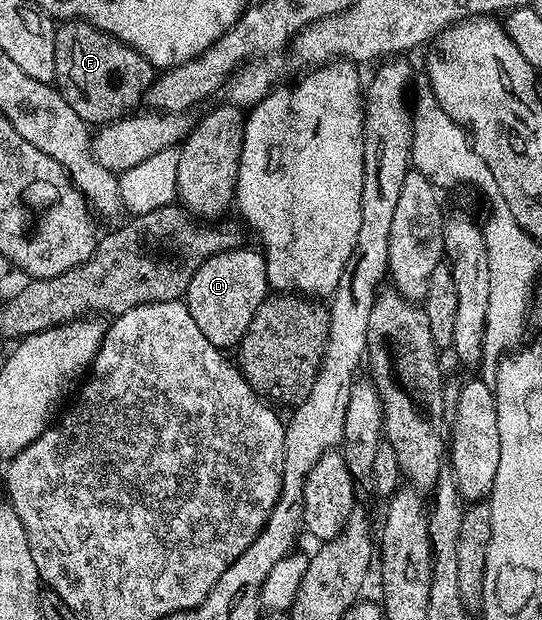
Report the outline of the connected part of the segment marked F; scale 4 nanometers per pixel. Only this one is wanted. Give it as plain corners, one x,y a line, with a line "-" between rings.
64,20
55,27
54,40
54,68
56,69
56,76
54,85
59,90
61,96
66,100
66,104
70,104
70,108
74,108
74,112
78,112
78,116
82,116
82,120
89,124
103,124
105,122
117,122
120,118
127,118
129,114
133,113
137,109
136,106
139,102
145,101
148,89
156,81
158,74
149,62
140,55
139,52
133,47
128,46
122,40
118,40
114,36
110,36
106,32
102,32
96,26
91,26
88,22
82,22
79,20

